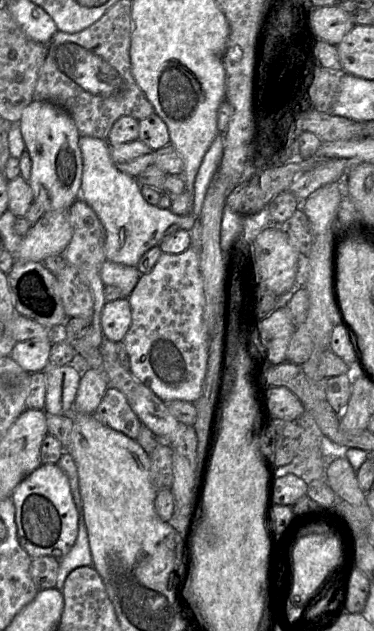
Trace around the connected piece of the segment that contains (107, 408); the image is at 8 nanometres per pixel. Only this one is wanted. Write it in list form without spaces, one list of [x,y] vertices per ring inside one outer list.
[[[108,387],[94,417],[102,424],[137,440],[143,423],[133,412],[123,393]]]

